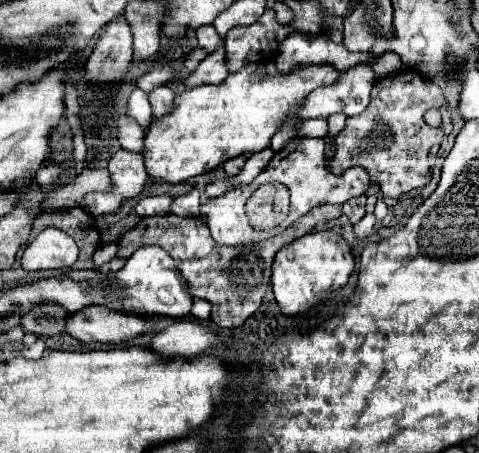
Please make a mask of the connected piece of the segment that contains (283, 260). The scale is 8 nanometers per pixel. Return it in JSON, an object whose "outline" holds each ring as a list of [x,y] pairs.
{"outline":[[[322,230],[306,234],[286,244],[274,260],[272,290],[276,302],[286,316],[302,314],[320,304],[330,292],[342,288],[354,270],[354,256],[348,242],[334,230]]]}

